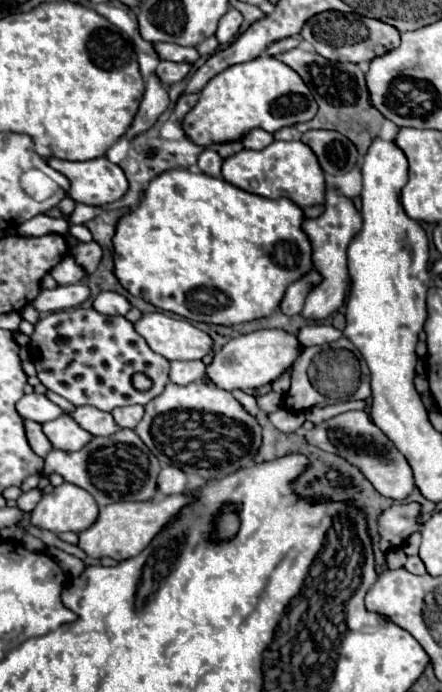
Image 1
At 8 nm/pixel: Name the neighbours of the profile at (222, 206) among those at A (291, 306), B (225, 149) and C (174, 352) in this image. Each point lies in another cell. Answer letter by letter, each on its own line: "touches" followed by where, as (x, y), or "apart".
A: touches (290, 285)
B: apart
C: touches (178, 316)

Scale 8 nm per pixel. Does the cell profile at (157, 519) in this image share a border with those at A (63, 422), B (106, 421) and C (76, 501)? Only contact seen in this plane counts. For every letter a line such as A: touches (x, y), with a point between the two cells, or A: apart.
A: apart
B: apart
C: touches (92, 523)

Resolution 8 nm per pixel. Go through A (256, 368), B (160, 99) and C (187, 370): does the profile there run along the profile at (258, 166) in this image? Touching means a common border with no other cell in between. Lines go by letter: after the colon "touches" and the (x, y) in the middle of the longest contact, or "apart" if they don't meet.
A: apart
B: apart
C: apart

